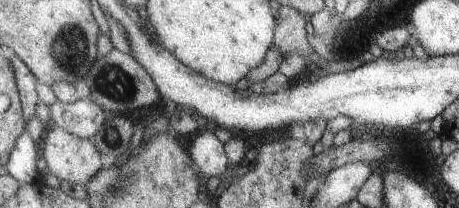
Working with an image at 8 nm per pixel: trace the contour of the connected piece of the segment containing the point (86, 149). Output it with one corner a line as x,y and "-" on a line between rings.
51,126
43,144
49,172
59,180
87,186
105,168
103,152
93,138
81,138
65,128

